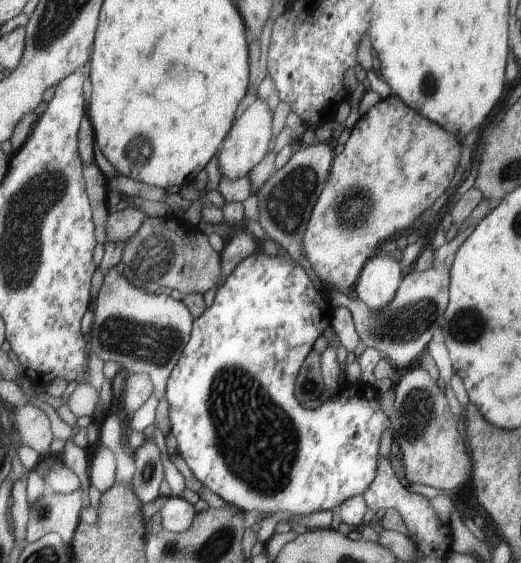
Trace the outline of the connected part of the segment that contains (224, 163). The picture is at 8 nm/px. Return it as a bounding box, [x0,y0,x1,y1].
[217,97,271,181]

